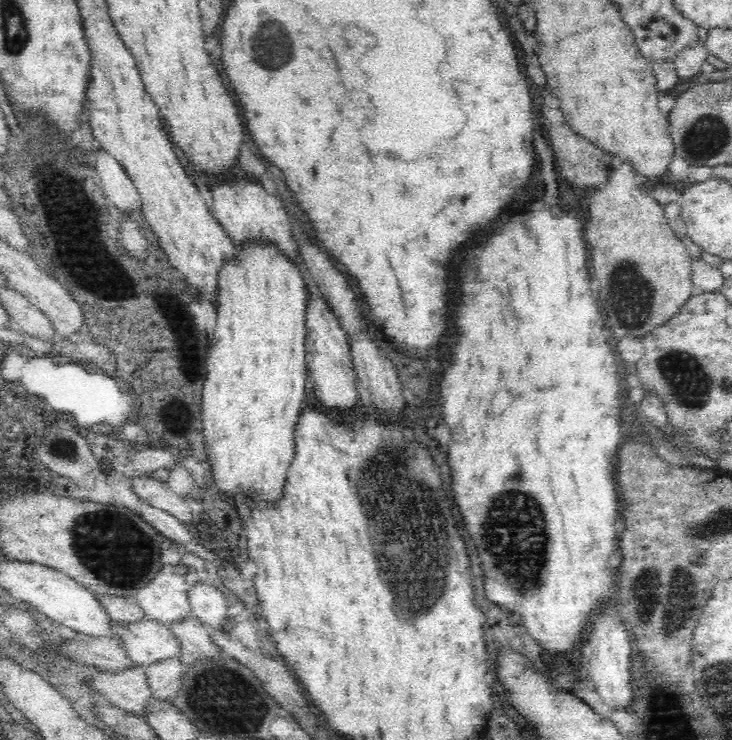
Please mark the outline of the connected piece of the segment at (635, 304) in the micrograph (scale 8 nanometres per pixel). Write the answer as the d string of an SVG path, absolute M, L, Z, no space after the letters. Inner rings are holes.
M623 162L611 173L608 182L603 187L588 193L590 222L600 230L600 238L590 250L592 264L589 269L590 272L594 272L594 278L600 284L597 304L600 304L600 310L604 310L600 315L601 320L610 326L606 329L617 342L624 336L642 340L654 330L670 322L672 318L683 313L684 306L693 296L691 279L693 260L680 240L681 231L670 227L665 210L656 199L649 195L648 189L641 184L639 178L640 176L636 175L632 167Z

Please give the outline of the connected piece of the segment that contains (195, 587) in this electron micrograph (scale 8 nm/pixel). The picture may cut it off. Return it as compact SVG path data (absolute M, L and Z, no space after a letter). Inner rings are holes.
M204 578L188 584L186 595L190 614L213 628L228 625L225 615L228 603L223 591L206 583Z

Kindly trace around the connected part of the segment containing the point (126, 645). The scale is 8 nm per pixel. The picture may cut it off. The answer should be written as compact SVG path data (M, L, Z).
M108 618L108 634L120 643L120 650L124 651L124 655L136 665L145 667L152 660L160 660L161 657L178 656L178 641L168 629L167 624L158 622L157 620L112 620Z

